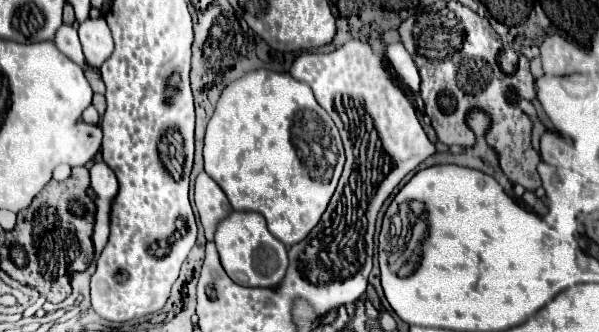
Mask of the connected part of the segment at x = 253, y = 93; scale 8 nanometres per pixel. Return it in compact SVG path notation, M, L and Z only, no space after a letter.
M268 69L250 71L222 91L216 111L208 121L204 141L204 171L222 187L236 211L262 213L268 221L270 233L286 247L302 241L318 225L346 161L334 121L318 119L318 113L298 113L304 109L314 109L310 107L306 93L312 93L312 89L306 83L290 77L290 73L276 73Z

